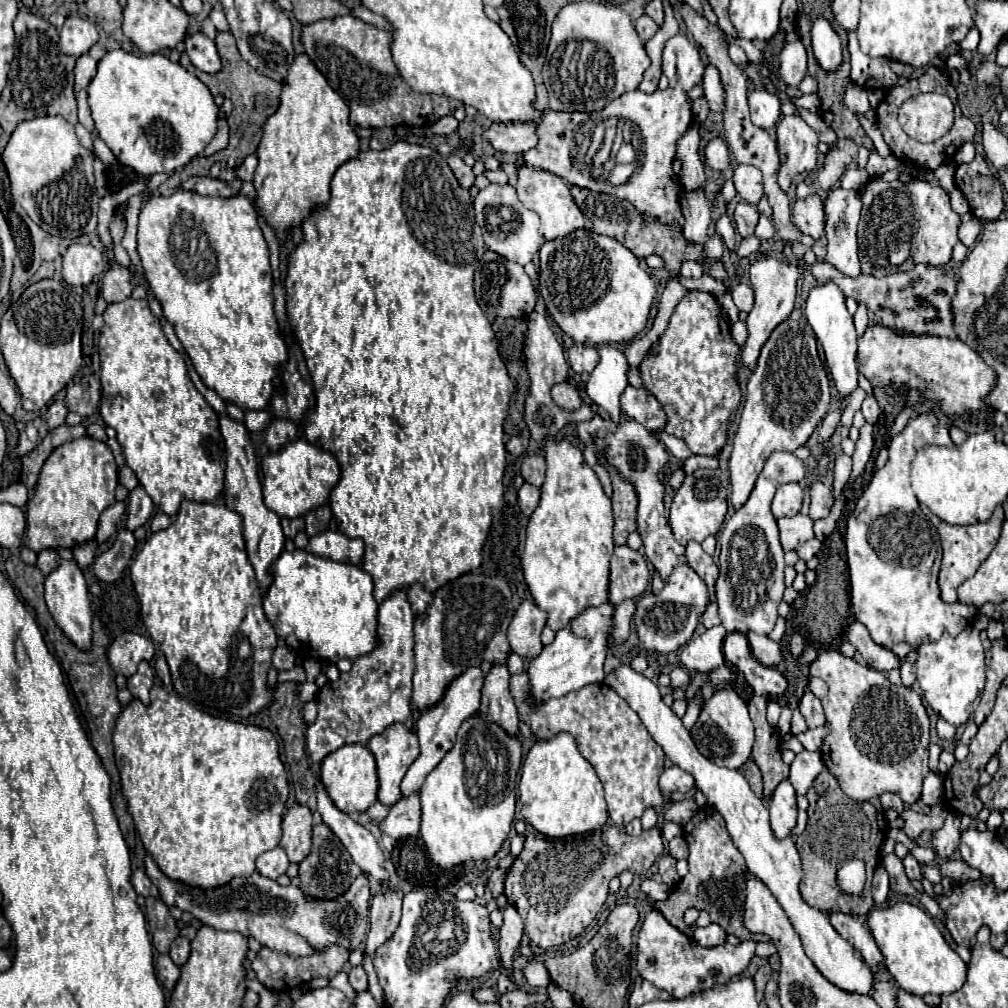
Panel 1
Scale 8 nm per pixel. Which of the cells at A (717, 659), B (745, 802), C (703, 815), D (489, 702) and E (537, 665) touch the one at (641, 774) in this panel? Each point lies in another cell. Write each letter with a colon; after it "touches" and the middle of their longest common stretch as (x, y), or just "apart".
A: apart
B: touches (638, 716)
C: apart
D: touches (513, 699)
E: touches (568, 692)

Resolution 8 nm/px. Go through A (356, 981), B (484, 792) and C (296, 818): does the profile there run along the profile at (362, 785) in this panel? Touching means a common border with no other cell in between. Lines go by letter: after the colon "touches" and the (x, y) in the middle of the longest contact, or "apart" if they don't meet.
A: apart
B: apart
C: apart

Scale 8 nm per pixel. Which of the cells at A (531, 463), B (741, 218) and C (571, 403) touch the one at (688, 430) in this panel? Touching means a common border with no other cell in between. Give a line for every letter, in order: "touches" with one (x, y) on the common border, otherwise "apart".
A: apart
B: apart
C: apart

